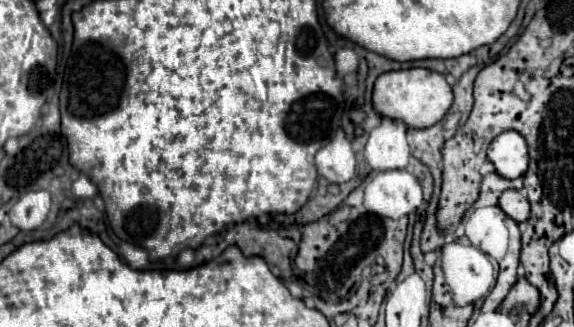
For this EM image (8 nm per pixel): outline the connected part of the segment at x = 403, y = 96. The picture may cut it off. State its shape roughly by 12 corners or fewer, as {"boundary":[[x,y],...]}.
{"boundary":[[430,69],[382,73],[374,109],[410,129],[436,125],[452,89]]}

